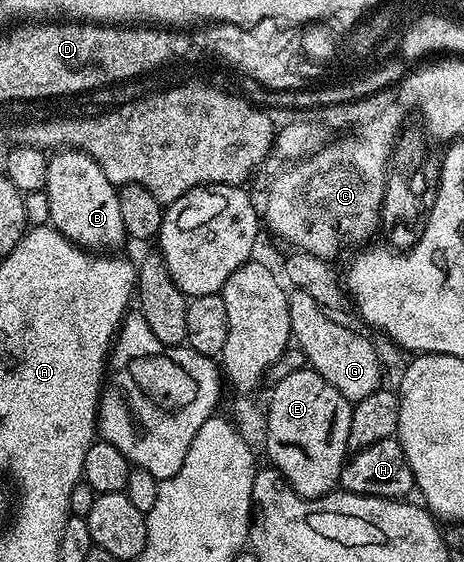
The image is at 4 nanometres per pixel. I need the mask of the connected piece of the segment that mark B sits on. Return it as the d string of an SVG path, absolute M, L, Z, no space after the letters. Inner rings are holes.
M58 149L48 158L48 177L44 188L48 197L50 223L65 239L95 253L114 253L128 236L120 217L118 187L104 177L104 169L88 153Z

